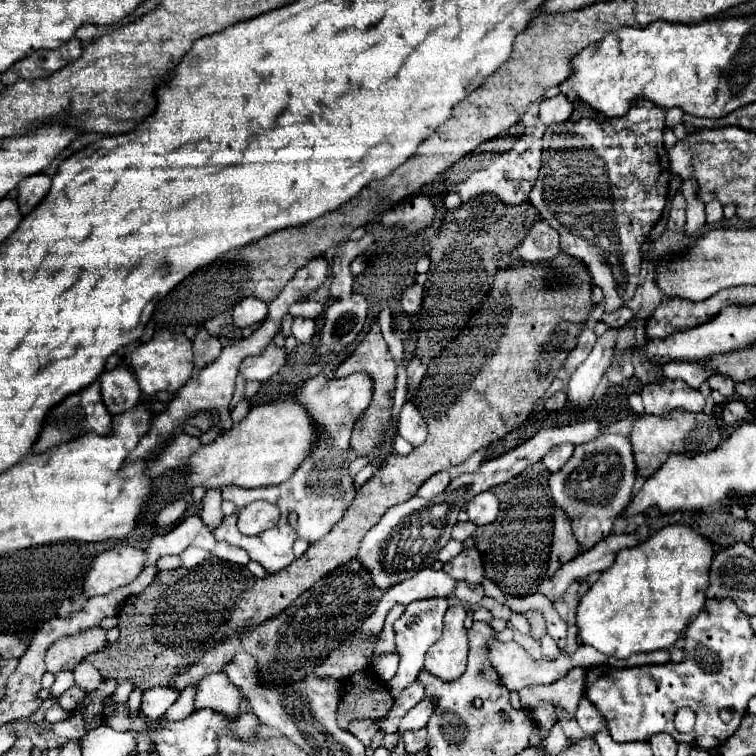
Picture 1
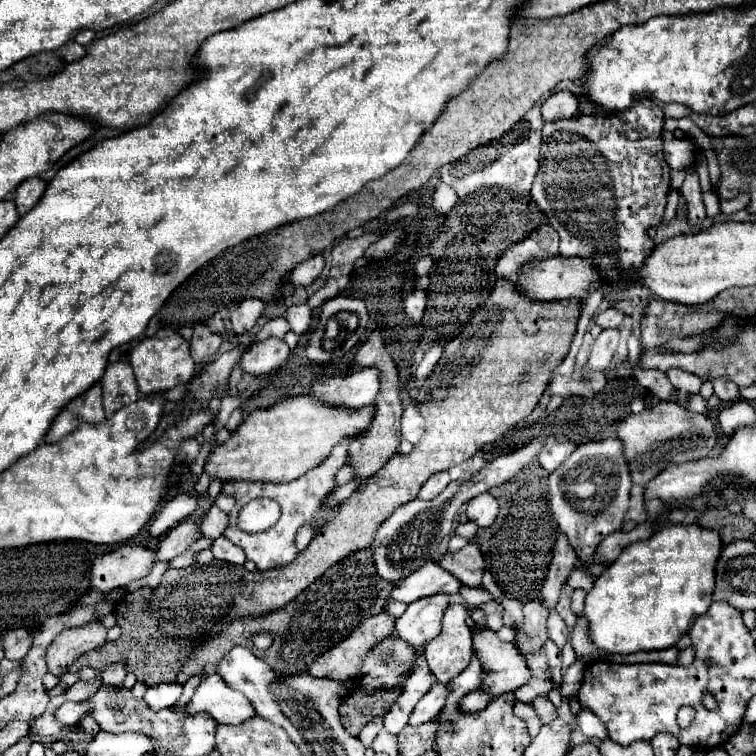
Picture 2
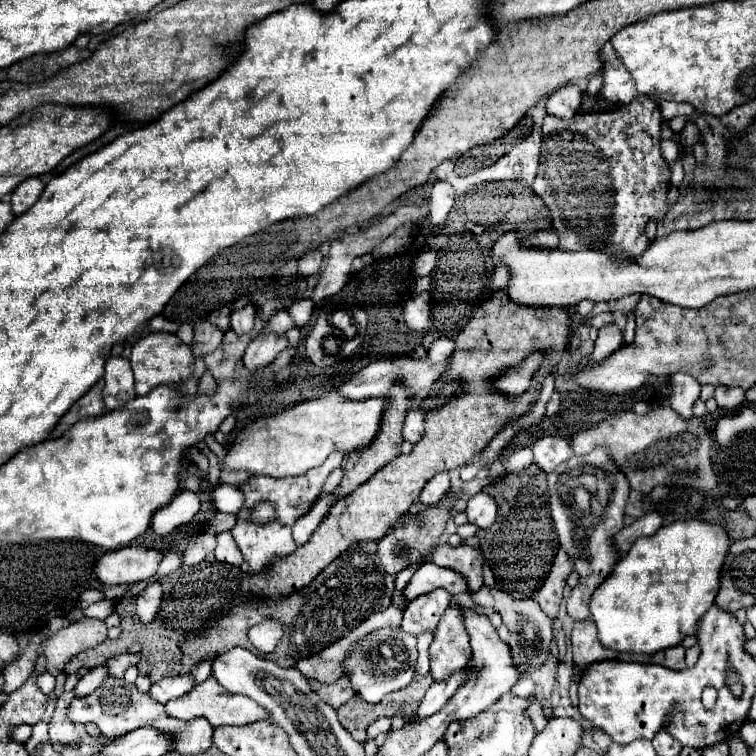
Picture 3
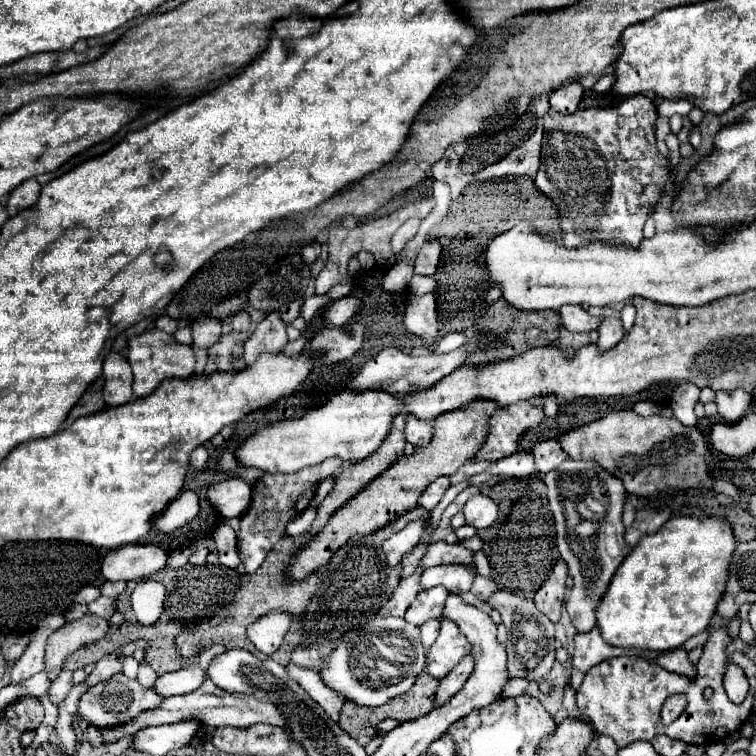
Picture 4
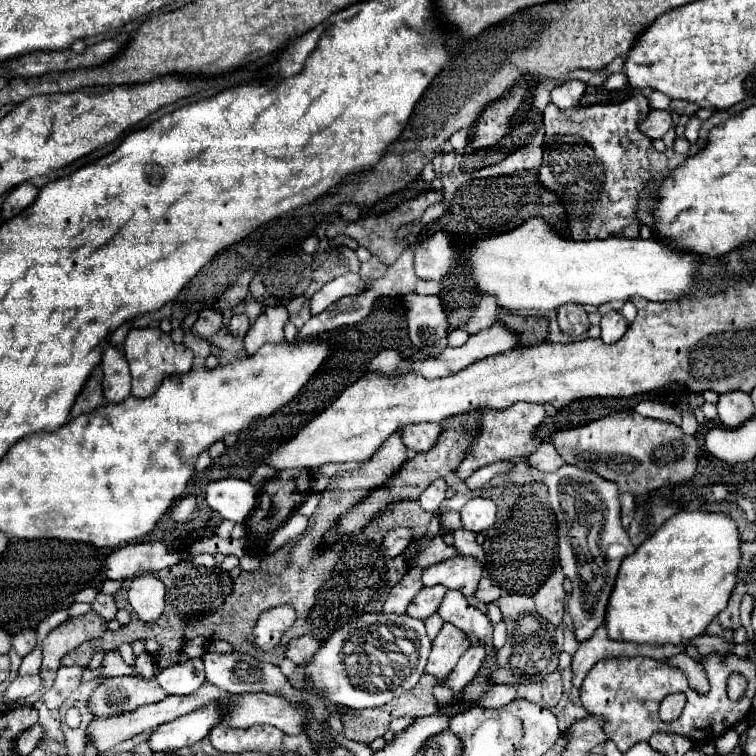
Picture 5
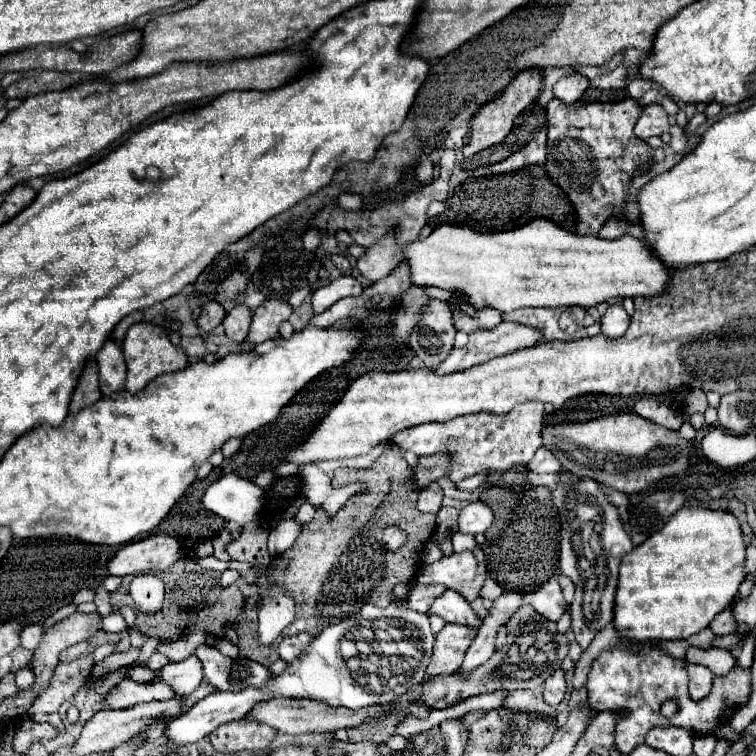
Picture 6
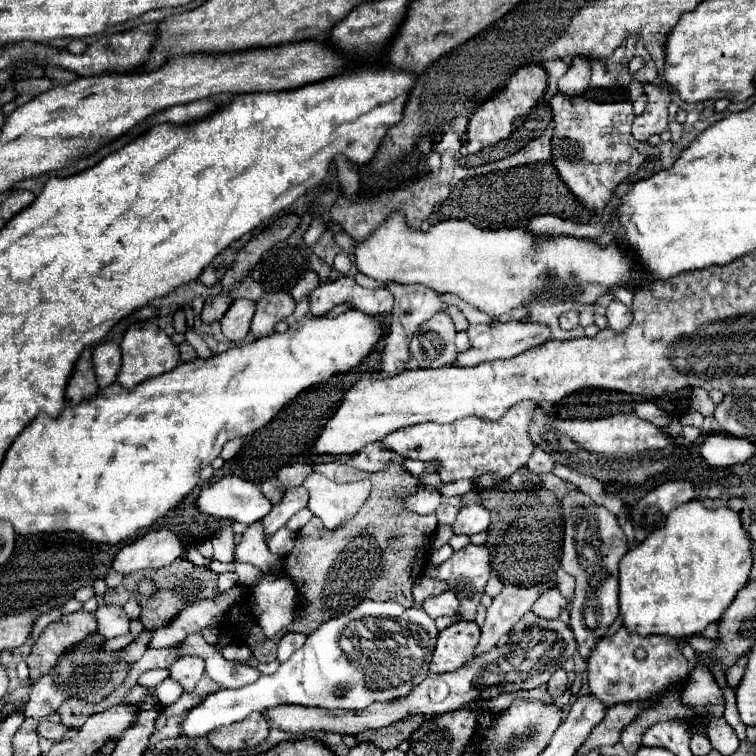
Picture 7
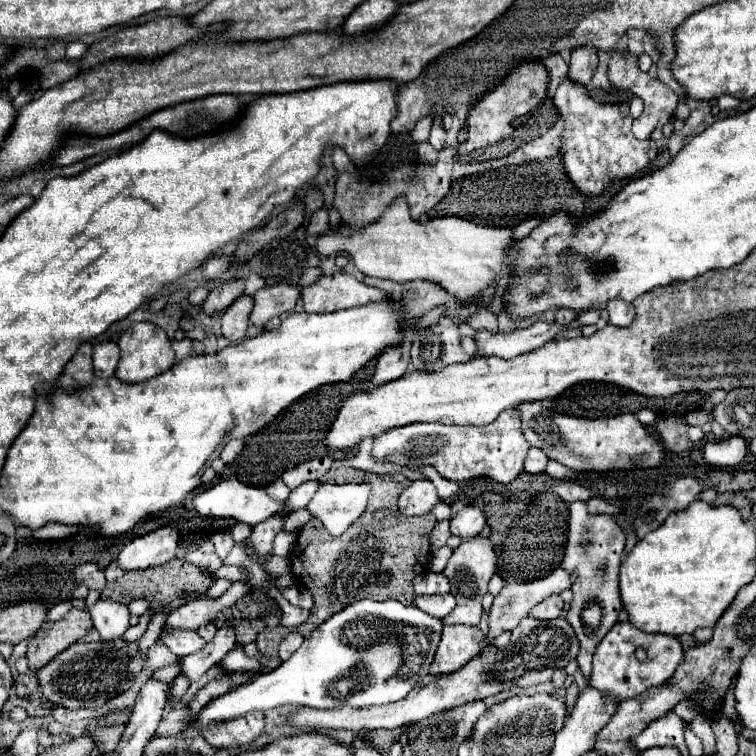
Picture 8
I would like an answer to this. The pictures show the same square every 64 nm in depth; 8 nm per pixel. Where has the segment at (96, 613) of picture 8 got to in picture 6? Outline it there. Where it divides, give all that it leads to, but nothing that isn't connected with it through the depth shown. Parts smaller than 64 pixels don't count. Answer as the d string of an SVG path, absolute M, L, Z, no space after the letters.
M112 612L110 616L102 618L102 630L104 632L122 632L122 634L126 634L128 626L126 626L124 618L118 612Z

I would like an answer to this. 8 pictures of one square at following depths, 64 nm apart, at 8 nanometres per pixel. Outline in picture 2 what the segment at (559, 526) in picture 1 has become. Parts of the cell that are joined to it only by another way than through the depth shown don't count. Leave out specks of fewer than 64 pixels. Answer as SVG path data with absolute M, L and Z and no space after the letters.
M558 532L554 552L552 552L552 560L550 560L550 566L548 566L548 576L544 578L544 584L540 588L546 608L556 606L560 590L562 590L568 574L572 572L576 560L578 560L578 556L576 556L574 548L568 544L568 538L564 536L564 532Z

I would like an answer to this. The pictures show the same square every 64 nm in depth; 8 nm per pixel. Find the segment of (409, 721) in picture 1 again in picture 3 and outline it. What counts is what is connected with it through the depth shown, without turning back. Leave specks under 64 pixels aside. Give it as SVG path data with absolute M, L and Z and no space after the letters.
M464 670L458 672L456 676L450 676L448 680L434 682L434 684L428 688L428 692L426 692L424 700L420 702L420 706L418 706L418 710L416 710L416 714L414 714L412 720L414 720L414 722L420 722L420 720L432 716L434 712L438 712L440 708L444 708L444 704L454 696L454 692L456 692L458 686L462 684L462 680L464 680Z

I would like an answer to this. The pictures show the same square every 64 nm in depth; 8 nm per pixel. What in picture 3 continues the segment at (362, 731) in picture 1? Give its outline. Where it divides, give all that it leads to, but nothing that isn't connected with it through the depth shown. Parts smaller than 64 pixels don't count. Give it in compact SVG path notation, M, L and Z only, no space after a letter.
M378 718L368 726L368 740L374 740L380 732L388 732L390 730L390 720L388 718Z

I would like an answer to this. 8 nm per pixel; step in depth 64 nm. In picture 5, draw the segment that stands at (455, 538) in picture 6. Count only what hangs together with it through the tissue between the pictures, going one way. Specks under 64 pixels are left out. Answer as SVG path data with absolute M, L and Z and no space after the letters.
M464 528L454 532L454 546L458 548L458 552L462 555L472 556L485 566L486 558L484 550L481 545L476 544L476 534L474 532L468 532Z

